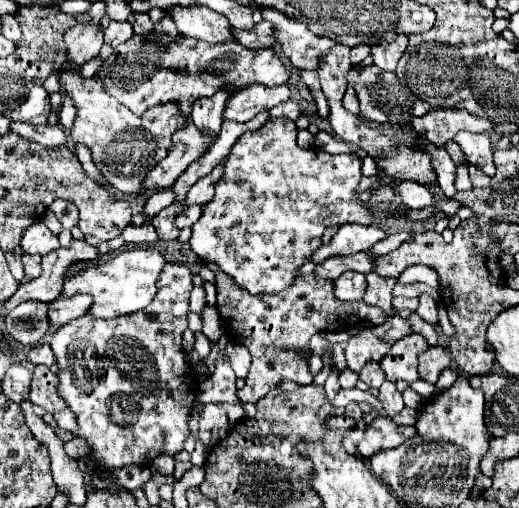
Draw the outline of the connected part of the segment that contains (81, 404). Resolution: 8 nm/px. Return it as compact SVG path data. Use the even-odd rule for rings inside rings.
M166 264L156 282L156 296L152 304L140 312L118 316L112 320L98 320L82 316L58 328L52 334L50 346L58 364L58 394L76 412L76 436L84 438L98 472L116 472L130 464L150 466L160 454L178 454L190 434L188 418L196 402L192 370L186 364L182 350L182 332L188 328L188 296L192 290L192 272L186 266Z

